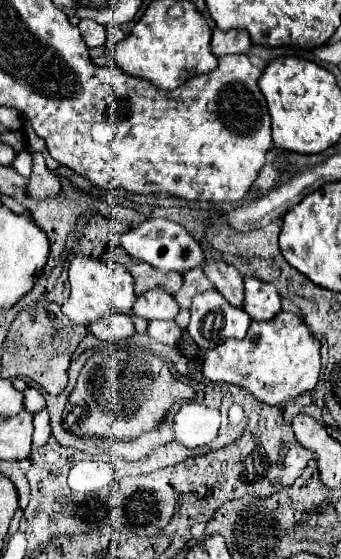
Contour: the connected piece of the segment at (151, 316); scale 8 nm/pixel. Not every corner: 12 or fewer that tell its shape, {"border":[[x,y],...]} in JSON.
{"border":[[164,289],[140,295],[134,315],[174,321],[180,307]]}

